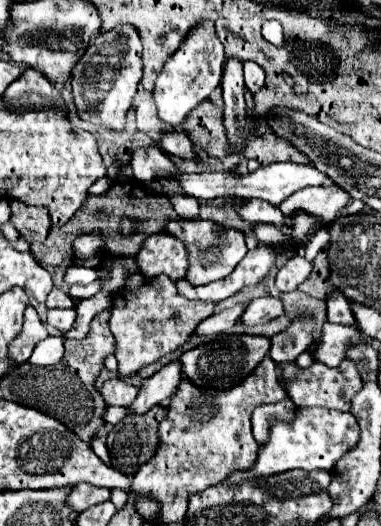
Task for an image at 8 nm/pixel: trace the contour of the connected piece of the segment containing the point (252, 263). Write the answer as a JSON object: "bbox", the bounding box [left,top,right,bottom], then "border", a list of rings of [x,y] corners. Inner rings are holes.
{"bbox":[175,244,287,302],"border":[[[259,244],[257,248],[249,250],[245,254],[245,258],[237,264],[237,268],[223,280],[219,282],[211,282],[203,288],[195,288],[189,286],[186,279],[180,279],[175,282],[179,294],[187,292],[187,300],[203,300],[203,302],[221,302],[237,292],[241,292],[245,286],[253,286],[259,284],[271,270],[271,266],[275,266],[281,258],[287,258],[285,252]]]}

